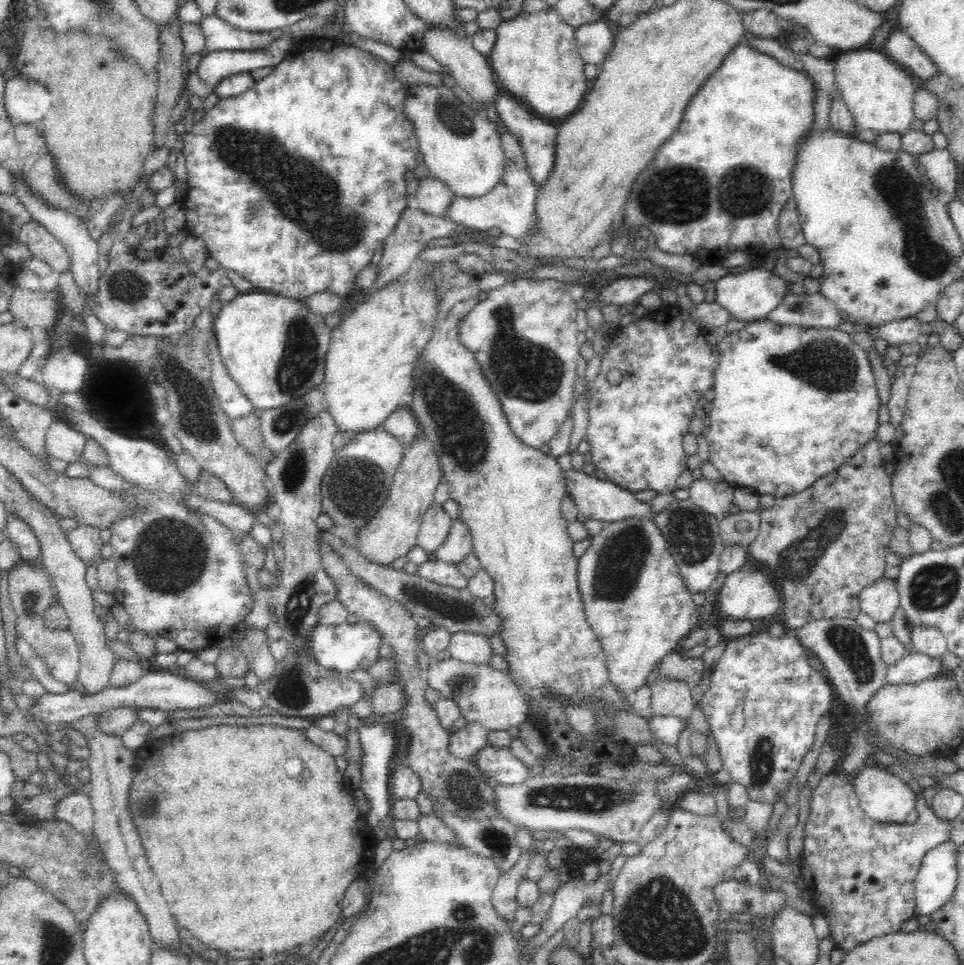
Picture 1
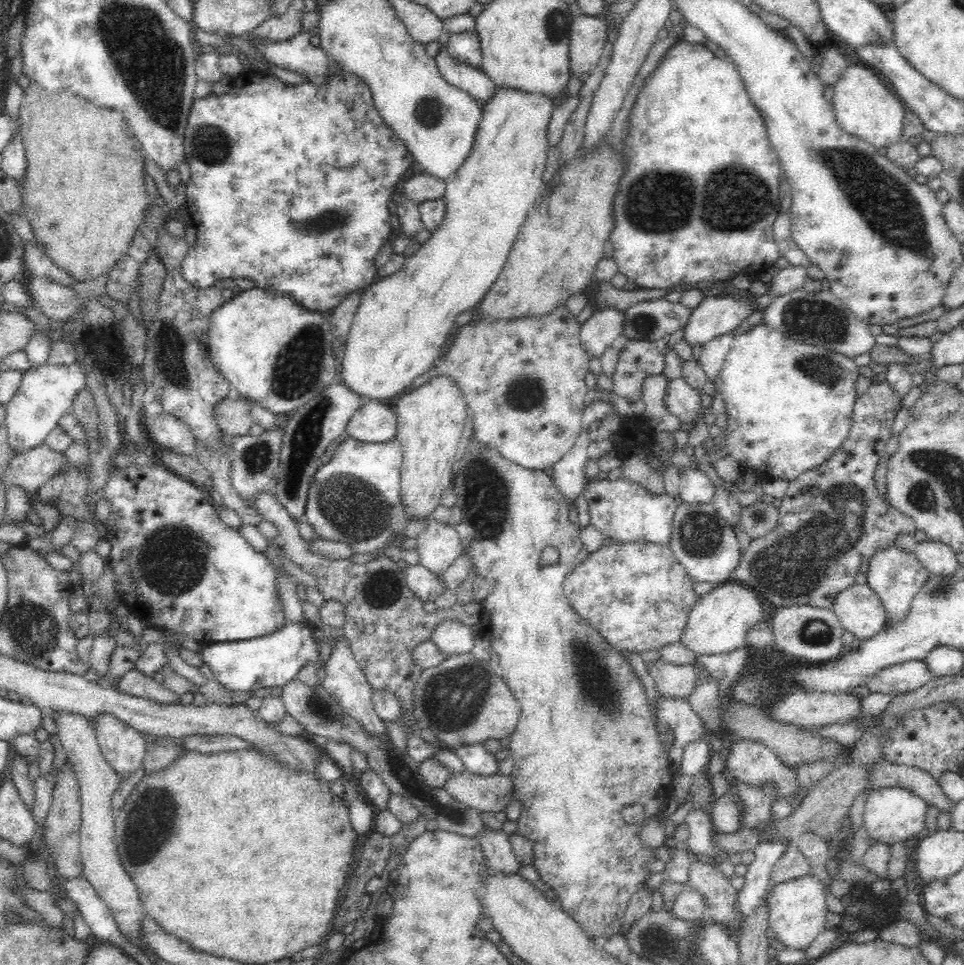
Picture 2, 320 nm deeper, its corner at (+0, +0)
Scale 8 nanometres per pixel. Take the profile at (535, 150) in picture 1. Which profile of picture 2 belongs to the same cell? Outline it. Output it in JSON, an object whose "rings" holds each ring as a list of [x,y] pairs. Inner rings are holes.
{"rings":[[[440,48],[435,56],[435,61],[444,79],[453,87],[459,88],[477,99],[481,105],[486,100],[490,100],[490,96],[498,87],[480,68],[456,62],[445,48]]]}

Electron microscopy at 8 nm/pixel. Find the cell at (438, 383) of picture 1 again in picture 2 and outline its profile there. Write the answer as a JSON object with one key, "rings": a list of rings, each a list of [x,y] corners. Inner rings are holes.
{"rings":[[[466,437],[459,452],[457,468],[454,469],[455,478],[453,480],[454,492],[458,501],[451,508],[451,518],[449,525],[454,527],[458,533],[463,546],[463,552],[470,557],[475,572],[486,584],[488,584],[488,594],[481,601],[483,612],[490,614],[490,630],[492,652],[489,658],[489,665],[492,672],[495,672],[507,685],[513,699],[518,702],[521,713],[518,725],[510,738],[508,746],[509,755],[514,759],[514,767],[509,778],[512,780],[514,798],[521,802],[520,816],[516,820],[518,825],[517,833],[530,840],[533,847],[534,860],[532,865],[536,873],[540,875],[540,880],[544,885],[552,887],[556,893],[556,902],[560,908],[570,915],[581,927],[582,930],[591,938],[604,937],[609,939],[611,936],[620,934],[622,928],[622,918],[628,908],[632,896],[645,886],[648,876],[652,874],[648,868],[651,860],[660,860],[657,848],[645,845],[641,840],[640,828],[648,820],[662,818],[664,806],[672,798],[670,789],[674,781],[674,767],[668,759],[666,744],[661,738],[657,724],[654,722],[651,710],[653,702],[649,700],[644,687],[634,672],[634,668],[624,657],[623,653],[616,650],[608,644],[604,638],[589,622],[582,618],[570,606],[568,597],[564,594],[563,584],[570,571],[575,569],[576,565],[584,562],[589,557],[584,543],[580,538],[581,529],[573,525],[568,519],[569,509],[572,504],[566,497],[558,491],[554,484],[554,479],[547,476],[542,470],[530,470],[526,467],[518,466],[514,462],[504,460],[498,455],[496,449],[484,449],[478,447],[476,441]],[[552,547],[558,551],[559,557],[556,563],[542,564],[541,554],[545,548]],[[631,804],[640,804],[644,807],[644,818],[640,822],[630,824],[626,822],[621,815],[621,810]]]}

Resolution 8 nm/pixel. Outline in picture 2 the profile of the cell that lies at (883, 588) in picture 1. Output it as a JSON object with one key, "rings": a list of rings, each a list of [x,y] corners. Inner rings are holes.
{"rings":[[[866,583],[852,584],[836,594],[831,609],[842,628],[862,641],[882,631],[886,622],[880,597]]]}

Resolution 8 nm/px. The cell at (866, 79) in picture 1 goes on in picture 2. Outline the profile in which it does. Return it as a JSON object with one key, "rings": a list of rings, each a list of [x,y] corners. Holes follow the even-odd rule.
{"rings":[[[864,64],[850,66],[838,78],[838,82],[833,84],[833,90],[831,105],[836,122],[842,131],[856,135],[858,139],[868,142],[877,149],[901,140],[907,109],[874,69]]]}

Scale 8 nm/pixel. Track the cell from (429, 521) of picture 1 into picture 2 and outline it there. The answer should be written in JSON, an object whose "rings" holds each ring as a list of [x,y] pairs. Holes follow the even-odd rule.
{"rings":[[[429,519],[416,540],[419,563],[438,576],[463,553],[460,537],[454,527],[435,519]]]}

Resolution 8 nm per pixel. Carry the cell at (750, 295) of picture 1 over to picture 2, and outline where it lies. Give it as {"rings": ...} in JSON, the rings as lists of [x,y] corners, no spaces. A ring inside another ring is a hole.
{"rings":[[[708,296],[692,309],[682,339],[692,349],[697,345],[703,347],[709,340],[734,330],[754,310],[752,302],[740,300],[738,296]]]}

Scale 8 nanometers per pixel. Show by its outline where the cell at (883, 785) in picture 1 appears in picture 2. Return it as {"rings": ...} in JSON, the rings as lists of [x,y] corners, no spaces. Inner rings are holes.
{"rings":[[[890,786],[876,789],[868,796],[863,809],[863,825],[869,837],[891,846],[918,837],[925,830],[927,802],[911,790]]]}

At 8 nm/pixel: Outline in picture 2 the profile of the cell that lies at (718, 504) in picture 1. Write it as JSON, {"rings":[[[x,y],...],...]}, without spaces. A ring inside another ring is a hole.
{"rings":[[[686,467],[678,470],[679,497],[687,504],[712,503],[715,484],[698,469]]]}

